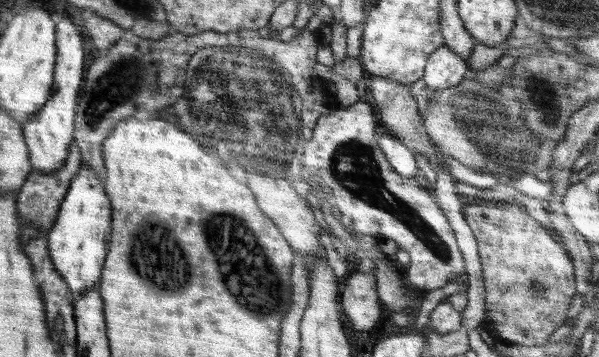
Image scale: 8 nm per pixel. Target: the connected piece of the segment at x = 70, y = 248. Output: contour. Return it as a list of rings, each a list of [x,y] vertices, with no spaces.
[[[82,163],[81,170],[70,183],[57,222],[47,234],[48,256],[72,292],[74,304],[87,290],[101,283],[103,264],[109,251],[112,220],[112,207],[104,187],[104,182],[100,181],[91,166]]]

